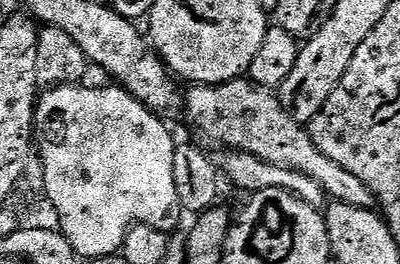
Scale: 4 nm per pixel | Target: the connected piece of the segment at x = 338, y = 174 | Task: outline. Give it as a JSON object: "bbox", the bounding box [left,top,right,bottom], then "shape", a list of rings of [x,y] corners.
{"bbox":[185,77,376,210],"shape":[[[240,77],[228,83],[210,85],[191,85],[185,91],[185,115],[188,115],[213,142],[220,148],[244,151],[283,169],[293,169],[313,177],[323,186],[326,194],[337,203],[357,205],[357,209],[376,210],[375,195],[360,181],[353,177],[349,169],[341,169],[337,161],[325,157],[313,145],[311,132],[283,107],[274,90],[259,87],[250,78]]]}

